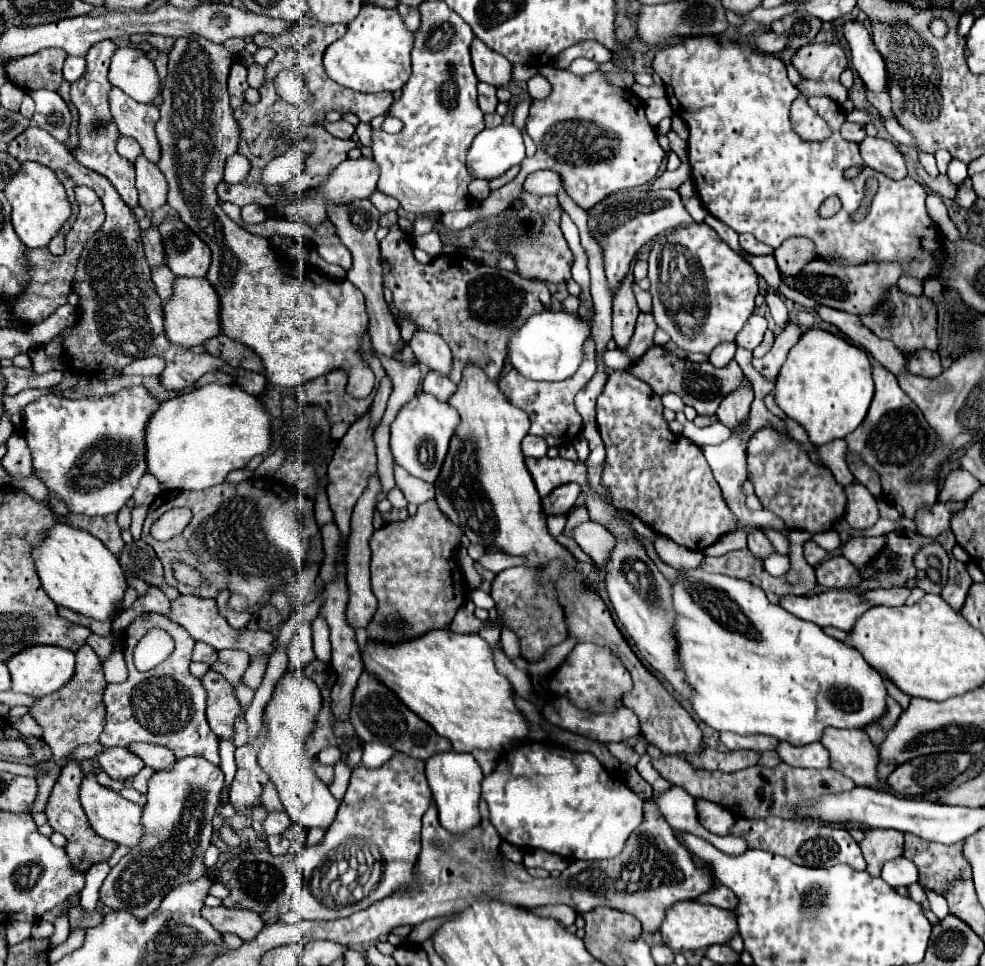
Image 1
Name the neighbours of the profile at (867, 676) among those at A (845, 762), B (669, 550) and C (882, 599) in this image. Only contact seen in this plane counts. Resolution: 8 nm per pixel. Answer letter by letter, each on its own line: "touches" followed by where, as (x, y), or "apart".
A: touches (839, 727)
B: touches (688, 566)
C: apart

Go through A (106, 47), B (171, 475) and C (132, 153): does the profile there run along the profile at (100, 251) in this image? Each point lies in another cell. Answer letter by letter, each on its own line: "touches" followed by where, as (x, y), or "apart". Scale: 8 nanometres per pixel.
A: touches (101, 175)
B: touches (246, 391)
C: apart

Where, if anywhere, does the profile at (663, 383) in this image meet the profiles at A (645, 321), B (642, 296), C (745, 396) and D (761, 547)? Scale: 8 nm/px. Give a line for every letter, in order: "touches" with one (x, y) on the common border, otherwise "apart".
A: touches (643, 354)
B: apart
C: touches (727, 394)
D: apart

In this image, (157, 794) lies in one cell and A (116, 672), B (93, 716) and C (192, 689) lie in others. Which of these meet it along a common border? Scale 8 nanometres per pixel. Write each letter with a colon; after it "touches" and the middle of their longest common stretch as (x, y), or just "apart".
A: apart
B: apart
C: touches (201, 757)

